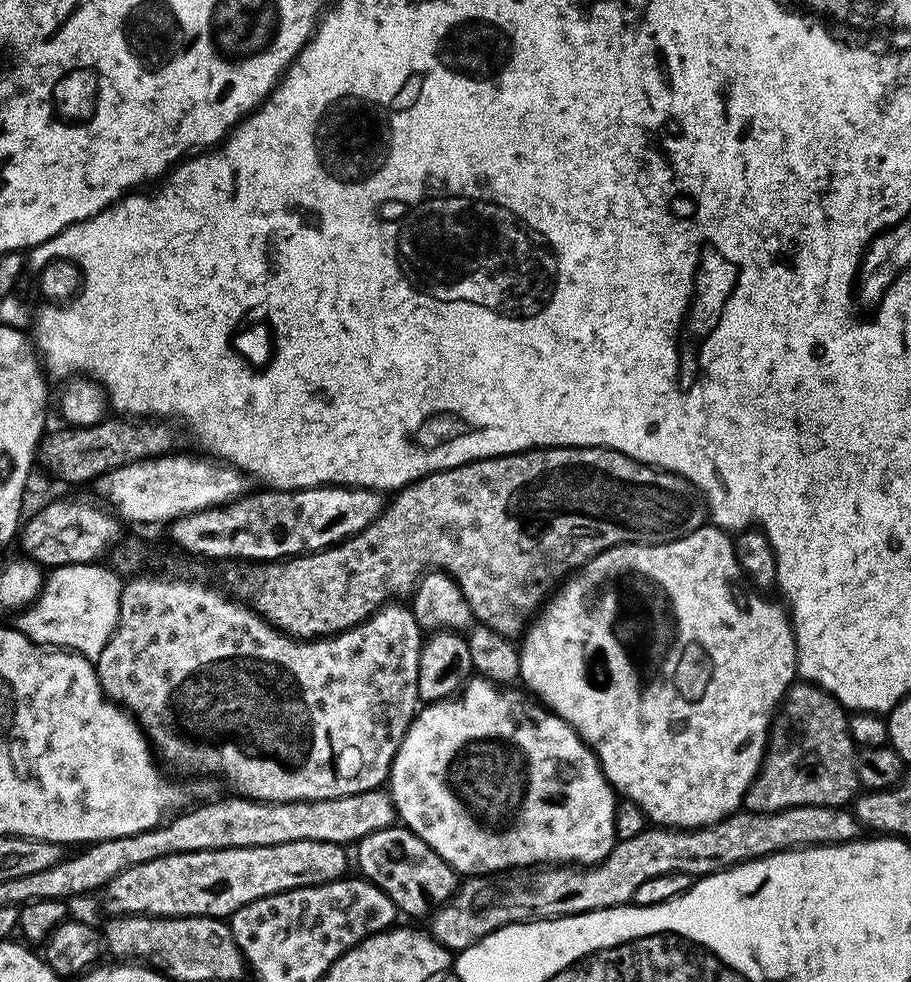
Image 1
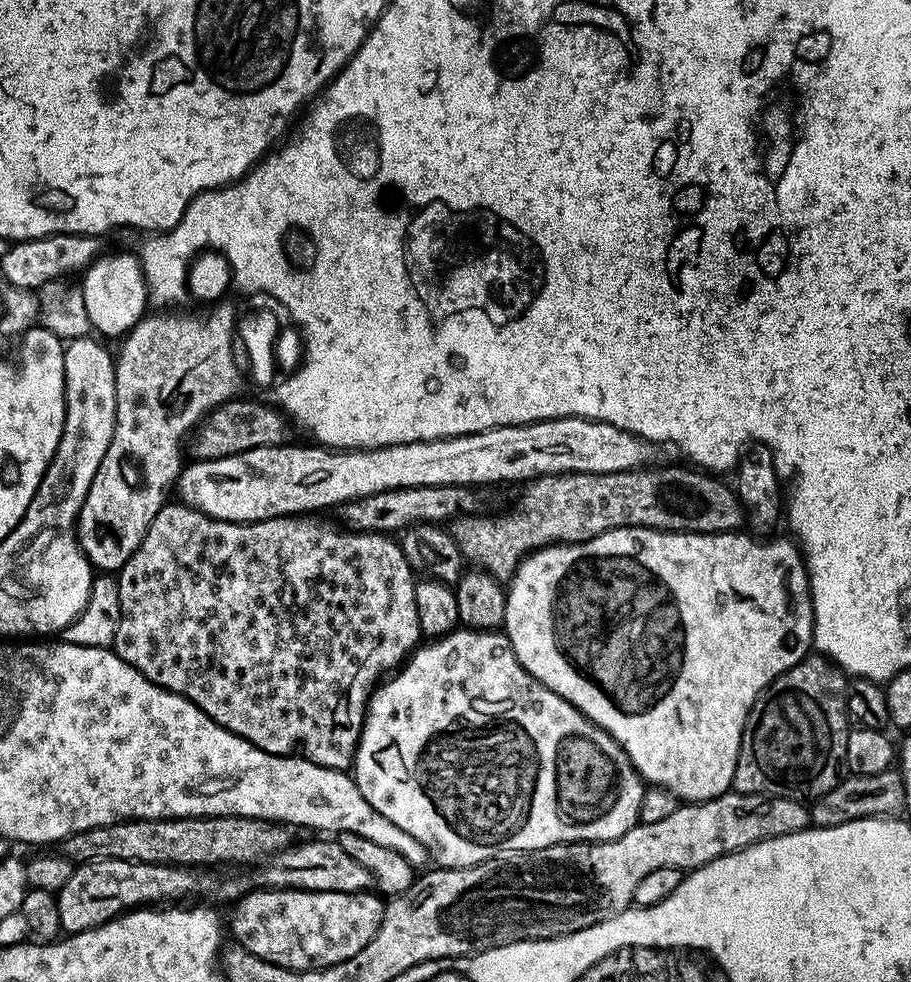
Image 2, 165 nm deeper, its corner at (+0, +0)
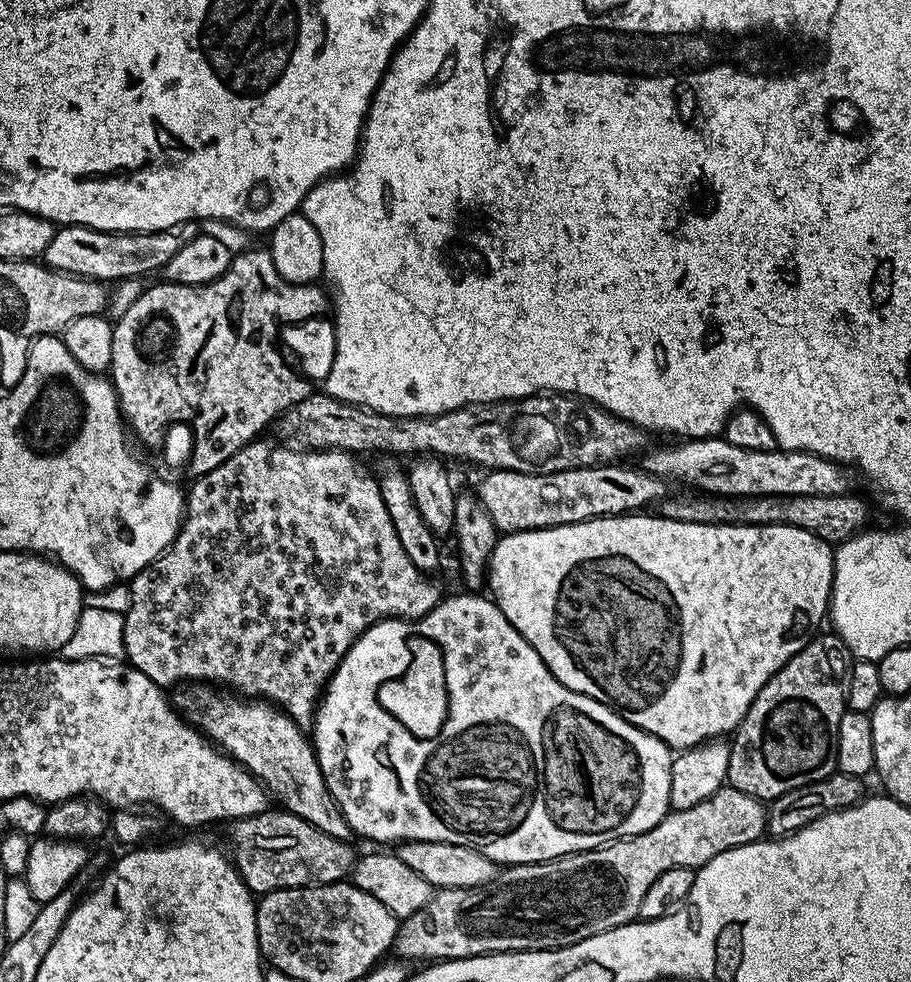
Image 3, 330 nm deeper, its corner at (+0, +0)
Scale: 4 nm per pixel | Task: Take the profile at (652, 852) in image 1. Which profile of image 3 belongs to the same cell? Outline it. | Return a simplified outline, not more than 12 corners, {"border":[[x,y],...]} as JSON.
{"border":[[731,786],[589,852],[441,888],[394,952],[543,952],[631,924],[654,878],[765,835]]}

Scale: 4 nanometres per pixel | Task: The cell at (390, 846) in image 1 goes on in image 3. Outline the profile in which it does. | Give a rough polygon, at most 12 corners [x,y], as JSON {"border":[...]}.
{"border":[[185,682],[170,703],[283,811],[353,839],[316,749],[275,704]]}

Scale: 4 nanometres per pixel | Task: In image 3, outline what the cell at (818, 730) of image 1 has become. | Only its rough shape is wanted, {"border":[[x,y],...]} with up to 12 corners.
{"border":[[813,635],[758,690],[727,783],[771,802],[837,771],[854,657]]}

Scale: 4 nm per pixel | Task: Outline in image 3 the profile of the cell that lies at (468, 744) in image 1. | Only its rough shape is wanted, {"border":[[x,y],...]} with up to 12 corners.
{"border":[[495,599],[372,624],[310,739],[357,837],[637,836],[673,749]]}

